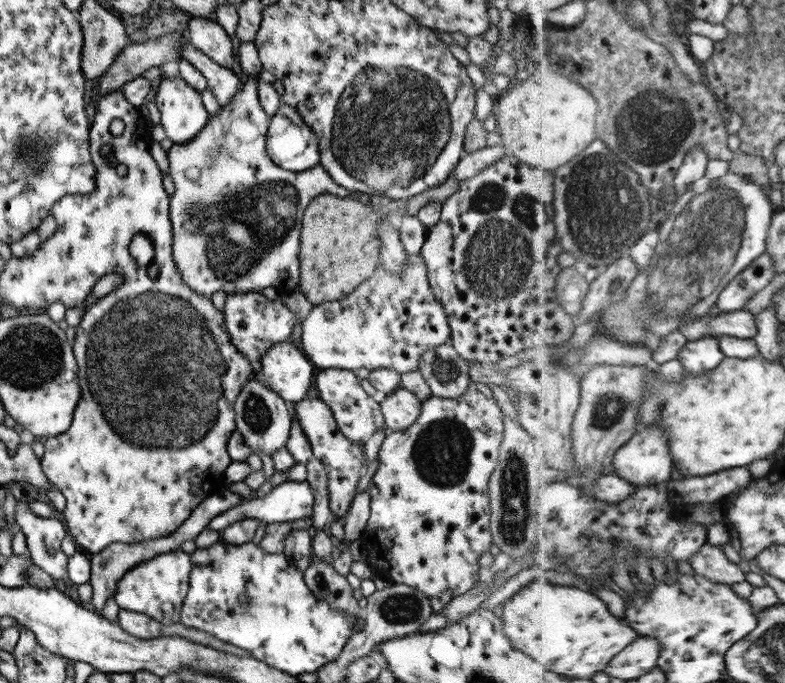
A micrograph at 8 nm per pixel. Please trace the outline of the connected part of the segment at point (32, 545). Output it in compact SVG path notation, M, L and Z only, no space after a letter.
M16 500L14 526L25 538L32 564L43 570L53 581L63 580L68 558L59 544L65 536L65 527L54 518L43 518L28 509L28 503Z

